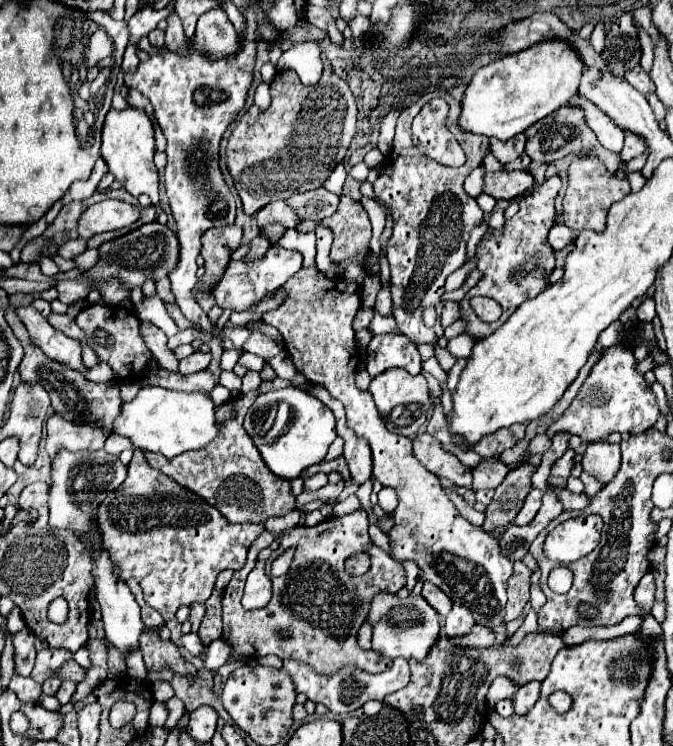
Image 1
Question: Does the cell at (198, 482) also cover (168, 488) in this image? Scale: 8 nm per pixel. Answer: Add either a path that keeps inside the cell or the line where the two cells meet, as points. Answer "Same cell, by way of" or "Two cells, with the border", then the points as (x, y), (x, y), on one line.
Two cells, with the border (144, 452), (146, 461), (154, 469), (161, 471), (164, 475), (169, 475), (183, 488), (197, 493), (210, 505), (216, 507), (231, 524), (263, 524)

